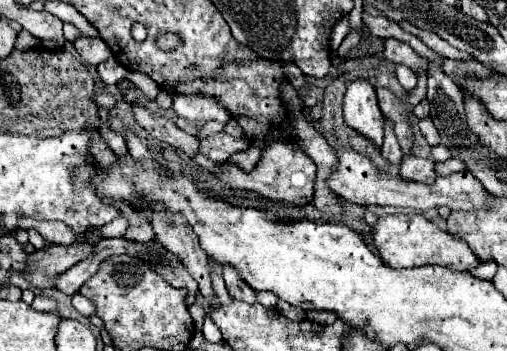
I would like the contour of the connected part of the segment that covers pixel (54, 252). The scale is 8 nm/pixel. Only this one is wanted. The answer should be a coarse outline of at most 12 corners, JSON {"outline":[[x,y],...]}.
{"outline":[[91,242],[51,244],[31,254],[31,286],[51,278],[89,258]]}

